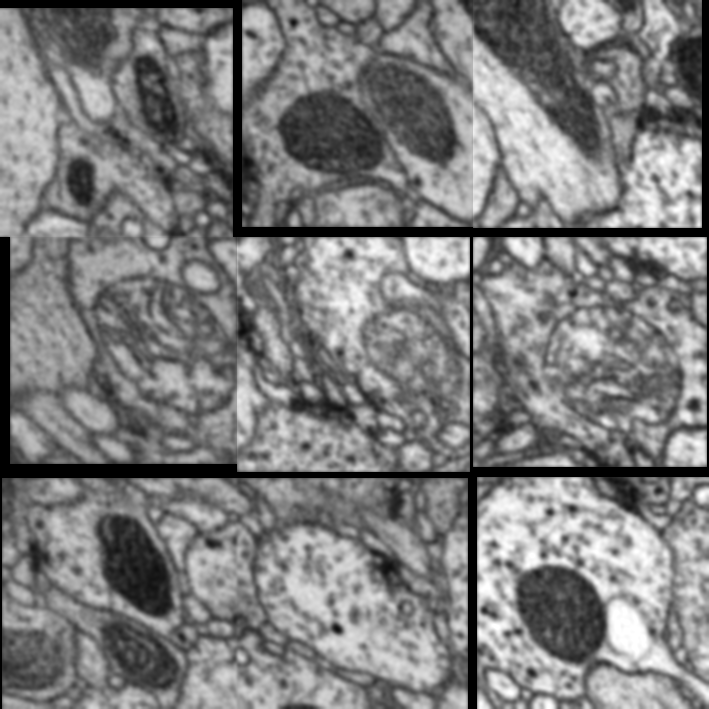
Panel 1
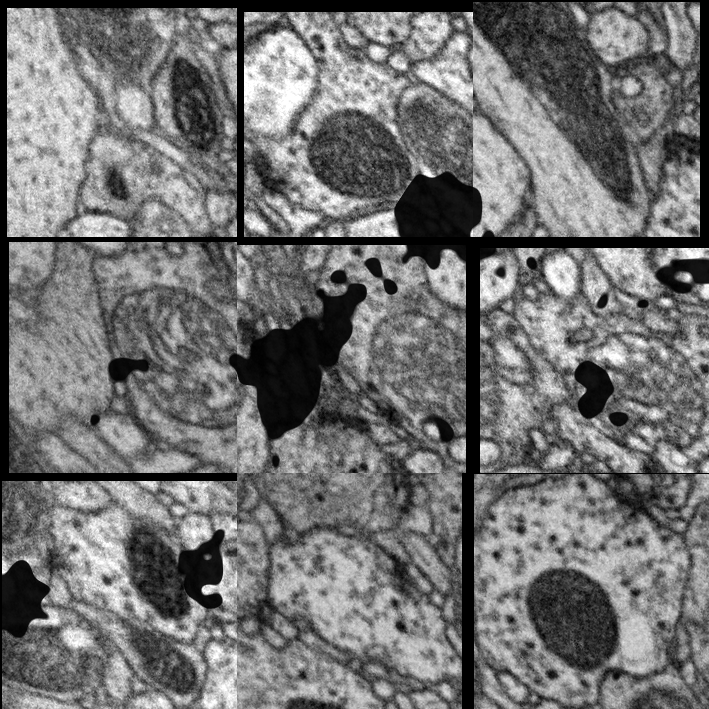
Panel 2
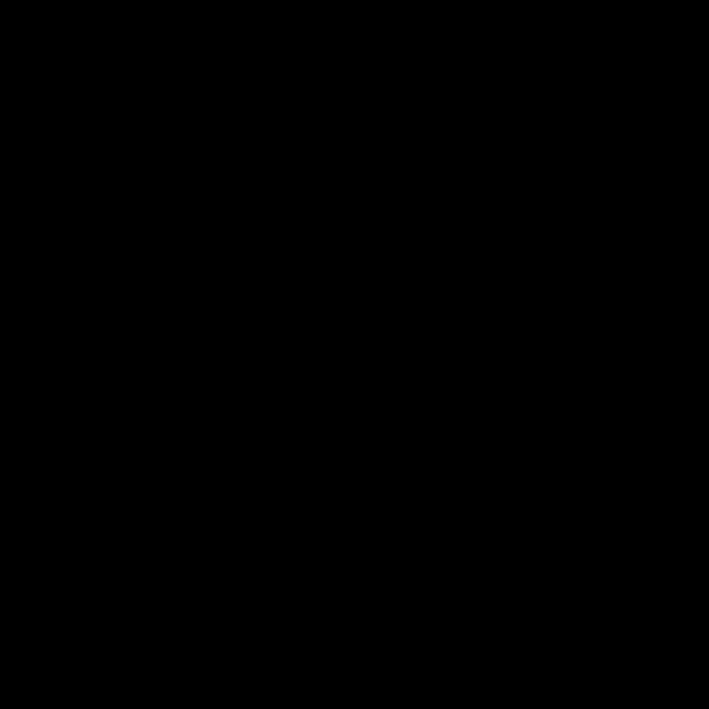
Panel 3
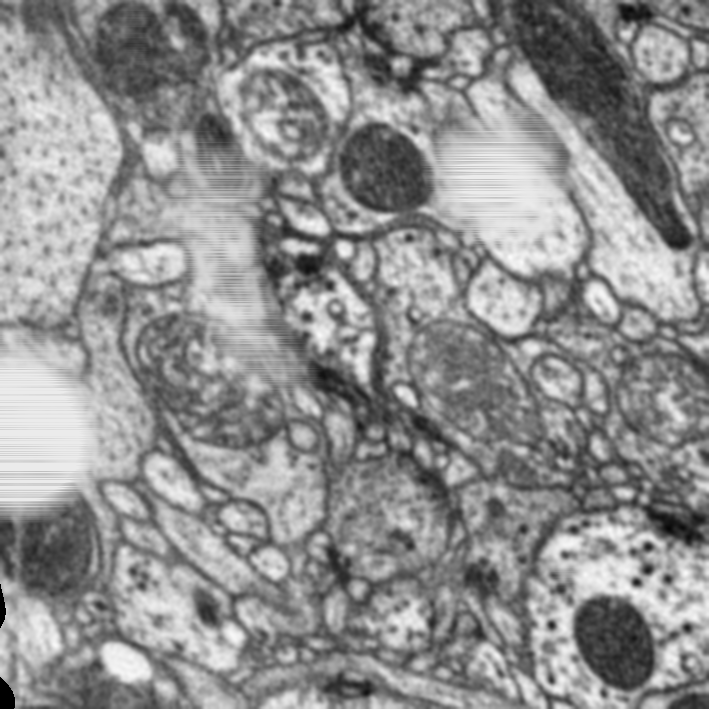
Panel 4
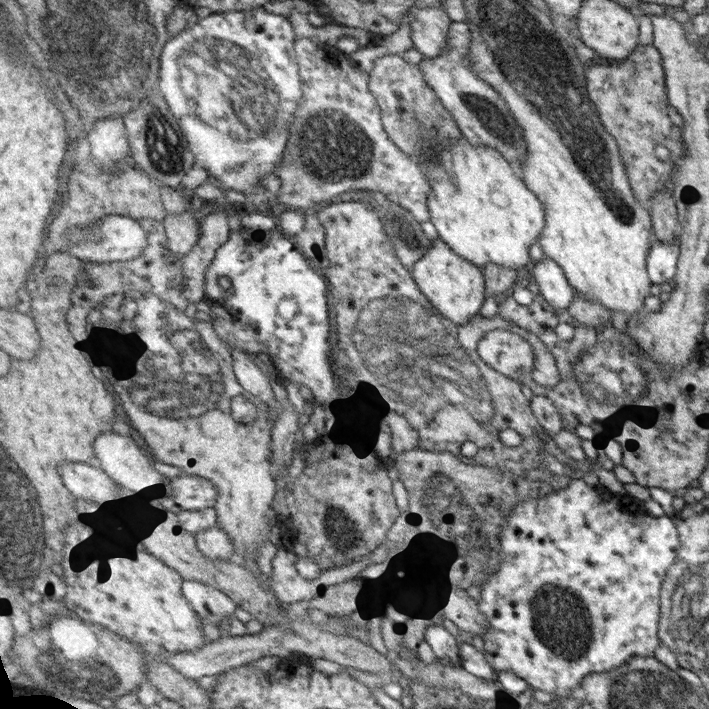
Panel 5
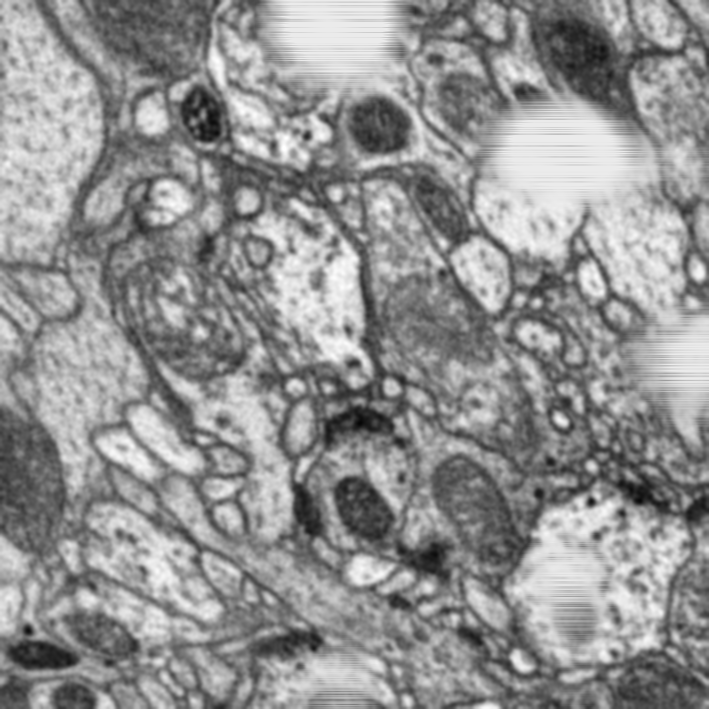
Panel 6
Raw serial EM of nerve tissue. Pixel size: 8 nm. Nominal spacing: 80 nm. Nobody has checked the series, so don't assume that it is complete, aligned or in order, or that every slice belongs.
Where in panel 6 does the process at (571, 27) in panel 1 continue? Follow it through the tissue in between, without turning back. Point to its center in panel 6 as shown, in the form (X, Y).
(658, 18)

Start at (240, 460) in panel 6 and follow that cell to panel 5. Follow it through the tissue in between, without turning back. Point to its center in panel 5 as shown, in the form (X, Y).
(190, 493)

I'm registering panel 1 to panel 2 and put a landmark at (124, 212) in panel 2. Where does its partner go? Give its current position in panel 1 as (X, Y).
(91, 216)

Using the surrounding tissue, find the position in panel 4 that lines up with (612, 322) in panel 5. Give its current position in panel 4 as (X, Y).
(666, 347)

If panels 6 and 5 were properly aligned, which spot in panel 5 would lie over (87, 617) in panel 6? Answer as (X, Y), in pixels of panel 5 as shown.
(76, 659)

